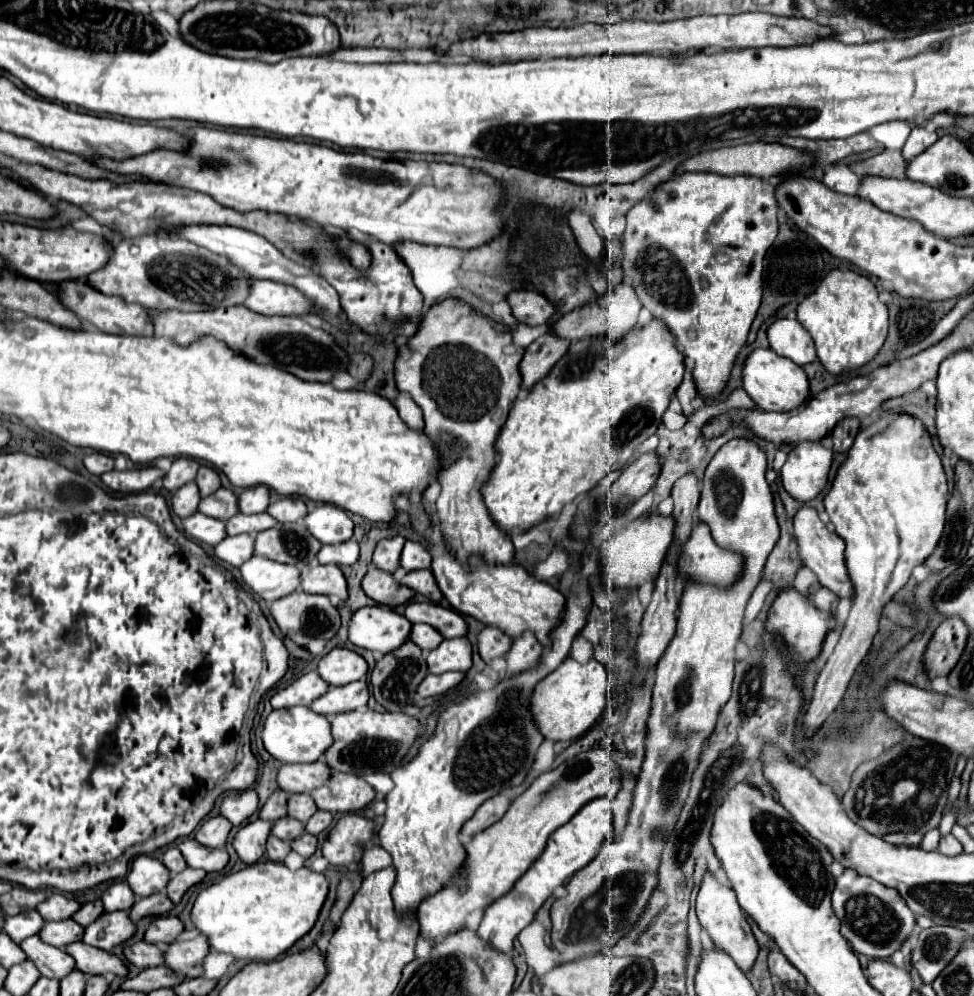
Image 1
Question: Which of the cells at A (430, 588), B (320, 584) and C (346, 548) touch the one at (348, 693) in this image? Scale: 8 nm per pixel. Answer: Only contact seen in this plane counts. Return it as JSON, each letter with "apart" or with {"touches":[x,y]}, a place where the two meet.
{"A":"apart","B":"apart","C":"apart"}

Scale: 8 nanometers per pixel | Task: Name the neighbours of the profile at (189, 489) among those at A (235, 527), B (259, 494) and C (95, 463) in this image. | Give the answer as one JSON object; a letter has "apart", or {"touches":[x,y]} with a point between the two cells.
{"A":"apart","B":"apart","C":"apart"}

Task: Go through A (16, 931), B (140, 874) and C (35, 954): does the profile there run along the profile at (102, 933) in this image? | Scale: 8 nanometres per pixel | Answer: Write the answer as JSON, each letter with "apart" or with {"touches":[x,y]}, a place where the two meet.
{"A":"apart","B":"apart","C":"apart"}

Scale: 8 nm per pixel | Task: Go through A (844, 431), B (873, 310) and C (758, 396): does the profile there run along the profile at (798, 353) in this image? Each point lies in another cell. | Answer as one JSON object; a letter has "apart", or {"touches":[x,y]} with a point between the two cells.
{"A":"apart","B":{"touches":[809,334]},"C":{"touches":[785,357]}}

